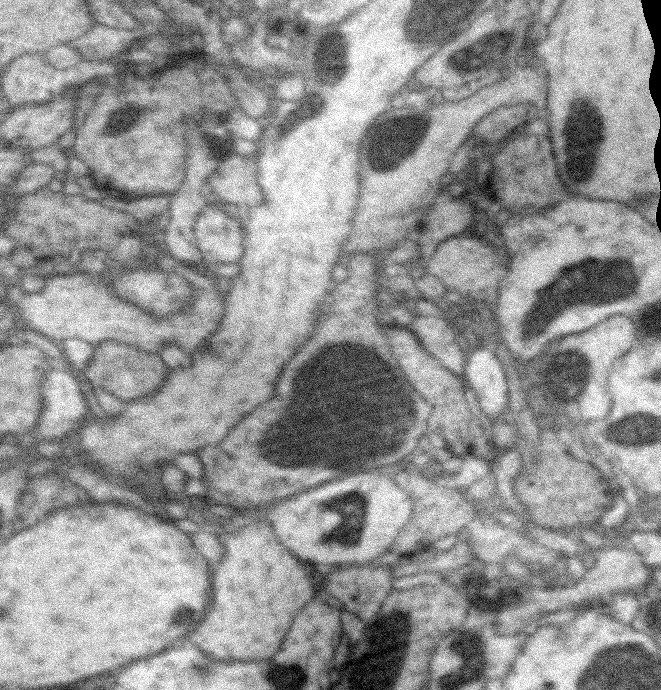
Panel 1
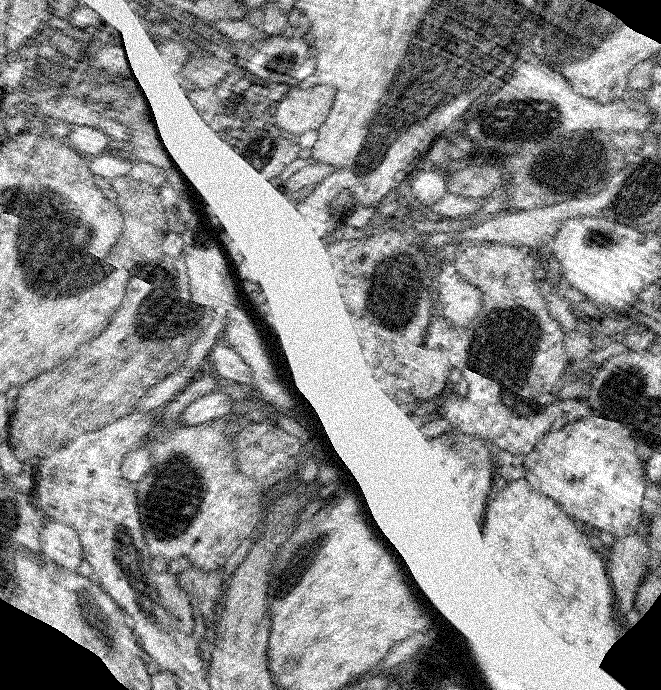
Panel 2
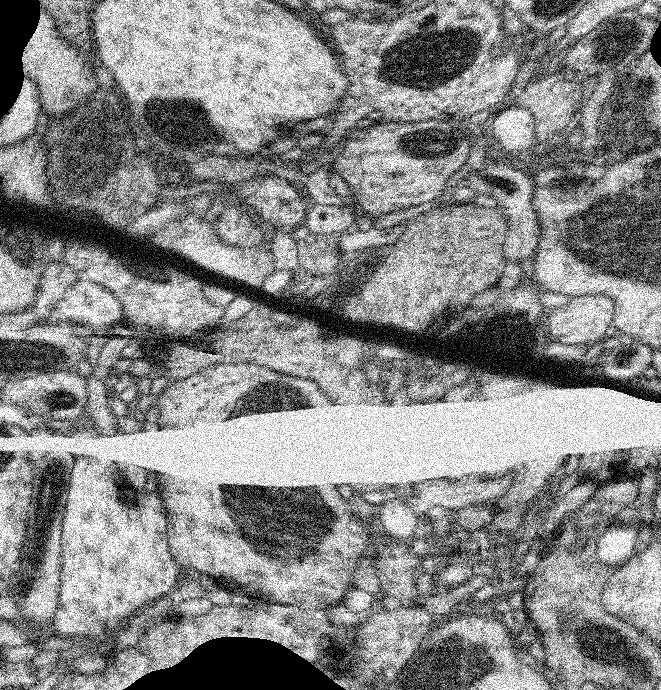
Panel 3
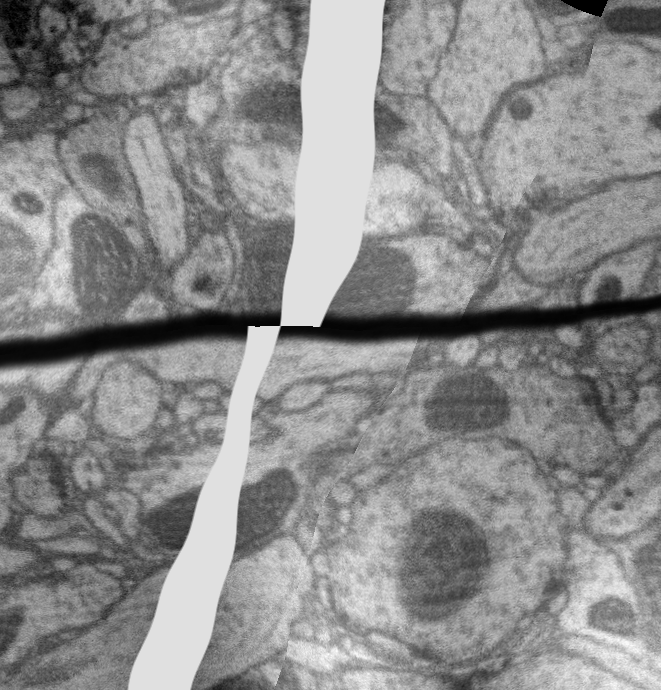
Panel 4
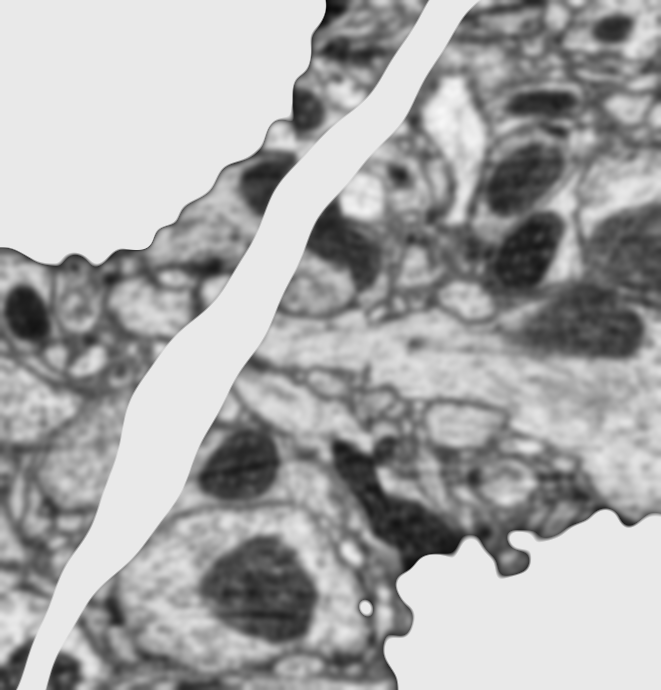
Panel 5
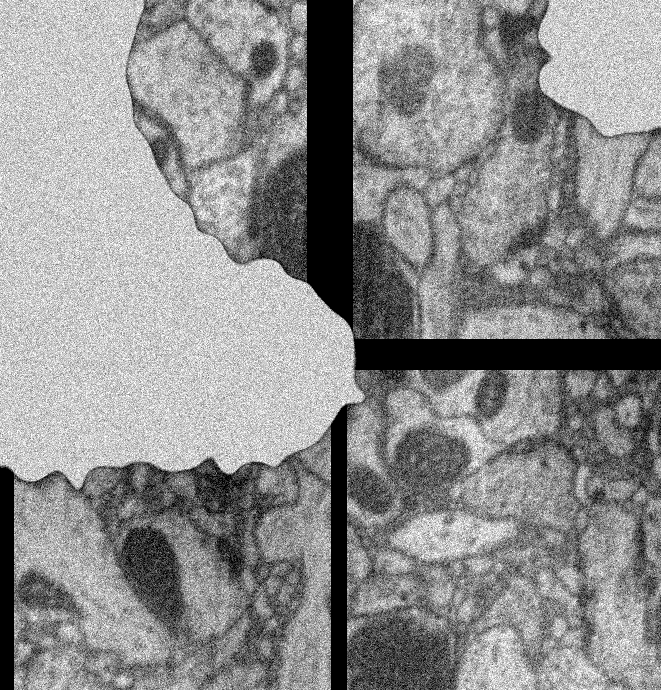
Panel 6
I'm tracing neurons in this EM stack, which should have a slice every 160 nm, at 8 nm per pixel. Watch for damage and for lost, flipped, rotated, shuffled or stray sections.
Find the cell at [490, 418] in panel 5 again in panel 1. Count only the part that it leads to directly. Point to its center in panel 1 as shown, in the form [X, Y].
[468, 266]

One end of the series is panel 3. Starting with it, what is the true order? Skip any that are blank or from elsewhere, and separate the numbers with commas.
3, 2, 5, 4, 6, 1

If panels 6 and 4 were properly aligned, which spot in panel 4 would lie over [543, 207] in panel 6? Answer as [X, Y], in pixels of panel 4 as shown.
[566, 380]

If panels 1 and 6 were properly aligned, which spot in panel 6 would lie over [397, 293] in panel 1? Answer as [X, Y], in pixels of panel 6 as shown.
[301, 598]

